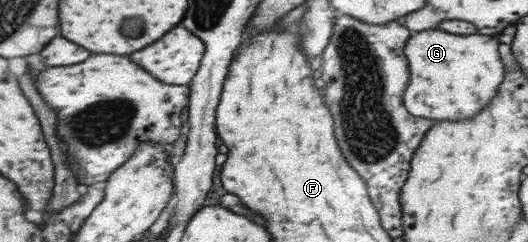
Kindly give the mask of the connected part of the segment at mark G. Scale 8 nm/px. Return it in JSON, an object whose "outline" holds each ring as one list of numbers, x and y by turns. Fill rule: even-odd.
{"outline":[[423,31,407,37,403,54,407,58,409,72,403,107,413,117,435,121,471,119,489,105,503,79,503,63,497,55,497,37,459,37,443,31]]}

